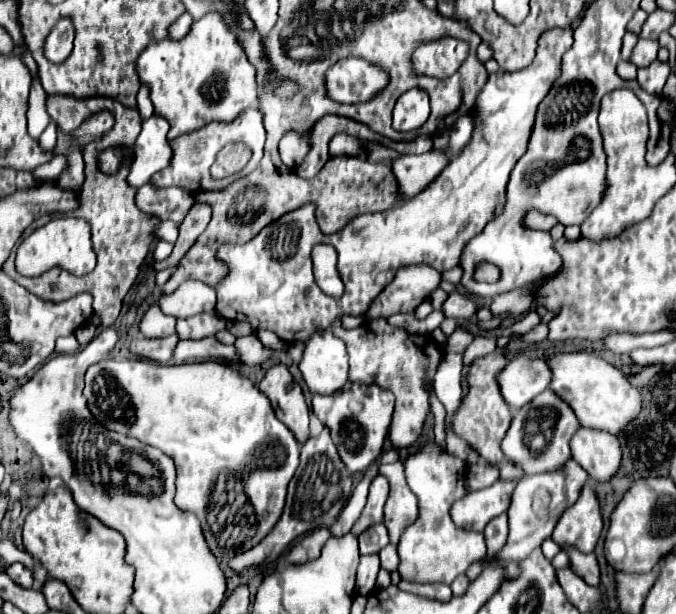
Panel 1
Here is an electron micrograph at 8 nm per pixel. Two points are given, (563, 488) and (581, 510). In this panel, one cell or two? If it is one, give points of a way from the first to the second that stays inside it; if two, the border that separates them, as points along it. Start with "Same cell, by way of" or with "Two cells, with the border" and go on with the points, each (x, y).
Two cells, with the border (551, 539), (557, 522), (565, 513), (565, 510), (568, 510), (577, 502), (581, 495), (581, 490), (589, 482)

